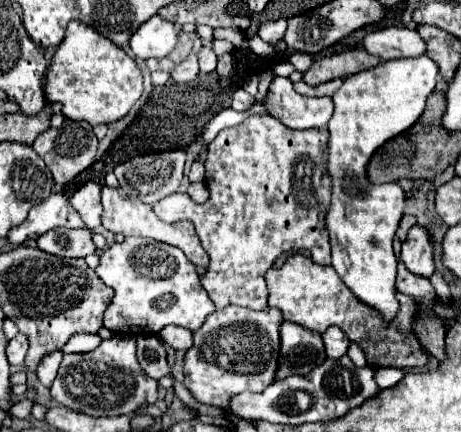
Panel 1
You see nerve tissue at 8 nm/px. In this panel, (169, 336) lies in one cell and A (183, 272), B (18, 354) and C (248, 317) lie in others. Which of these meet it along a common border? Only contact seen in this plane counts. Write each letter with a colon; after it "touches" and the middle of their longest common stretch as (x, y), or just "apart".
A: touches (175, 325)
B: apart
C: touches (193, 342)

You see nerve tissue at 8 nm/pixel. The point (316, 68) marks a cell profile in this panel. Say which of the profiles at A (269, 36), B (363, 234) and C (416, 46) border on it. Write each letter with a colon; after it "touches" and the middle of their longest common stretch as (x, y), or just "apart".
A: apart
B: touches (362, 70)
C: touches (374, 55)

